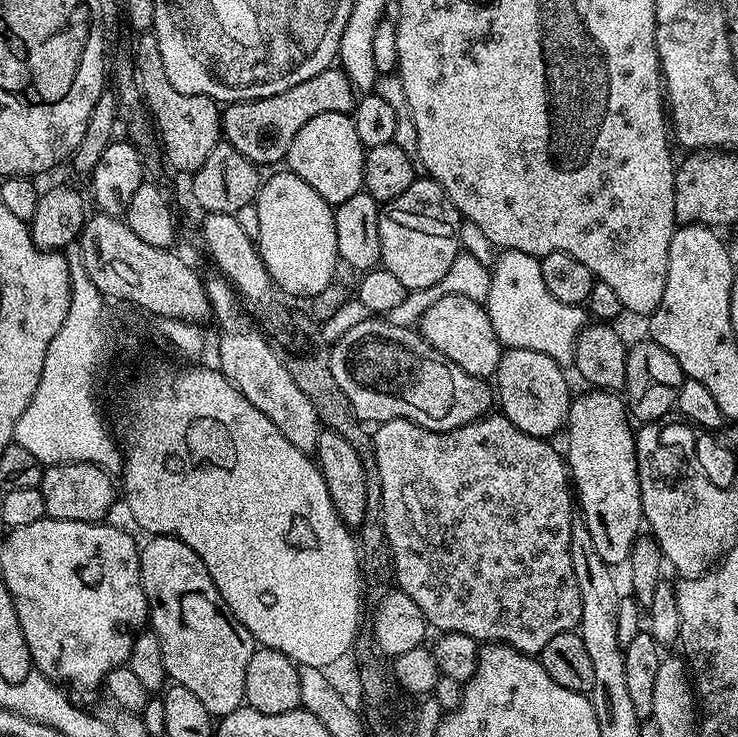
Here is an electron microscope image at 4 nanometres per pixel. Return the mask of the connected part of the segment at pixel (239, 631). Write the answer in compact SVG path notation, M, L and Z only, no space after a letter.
M154 536L147 542L148 545L140 548L140 581L148 603L151 631L156 633L158 642L162 642L162 662L168 671L167 679L191 690L214 718L238 710L245 703L246 666L250 666L250 658L258 647L256 640L224 605L222 594L218 594L202 558L198 558L186 542L177 536Z

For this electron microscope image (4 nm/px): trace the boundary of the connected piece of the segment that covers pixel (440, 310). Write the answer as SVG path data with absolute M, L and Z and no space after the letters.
M462 294L438 298L438 302L434 302L434 306L420 316L418 331L436 352L462 366L466 374L481 378L495 377L502 345L494 334L494 326L490 326L488 309L481 301L471 300Z

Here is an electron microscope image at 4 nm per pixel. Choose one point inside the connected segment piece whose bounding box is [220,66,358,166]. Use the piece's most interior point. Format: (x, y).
(261, 130)

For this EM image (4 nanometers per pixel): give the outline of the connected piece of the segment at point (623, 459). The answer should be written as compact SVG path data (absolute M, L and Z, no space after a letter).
M584 390L580 397L573 399L568 406L566 433L568 432L568 452L566 463L574 485L574 496L578 501L579 515L584 517L586 530L590 530L590 539L594 542L598 554L610 566L622 565L629 559L637 537L641 535L645 523L642 498L639 490L638 462L635 454L635 436L633 421L625 401L620 400L612 390Z

